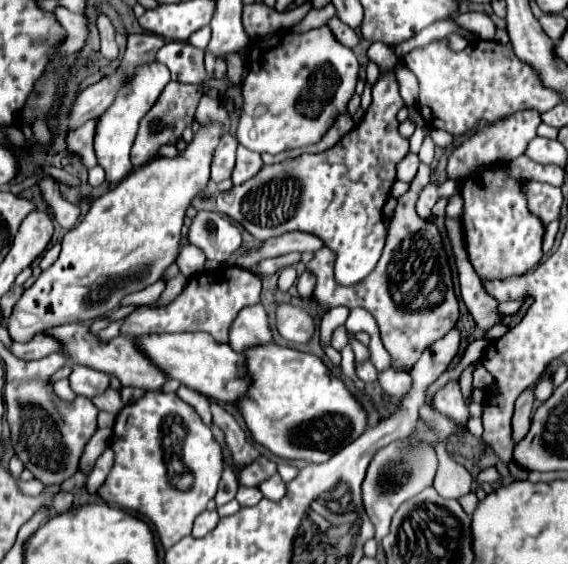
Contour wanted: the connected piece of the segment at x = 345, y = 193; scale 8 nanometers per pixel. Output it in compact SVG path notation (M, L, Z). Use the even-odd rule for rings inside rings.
M383 73L373 85L373 103L367 109L365 117L335 147L315 155L303 153L301 157L285 159L277 165L265 165L247 183L233 187L227 193L221 193L217 197L217 211L243 225L257 241L267 241L289 231L305 231L317 235L325 243L325 247L335 253L335 281L345 287L359 283L375 269L381 257L385 245L385 227L381 211L389 197L391 185L395 183L395 167L399 159L403 159L409 151L407 139L403 139L397 131L399 123L395 115L401 107L403 99L399 95L395 73Z

